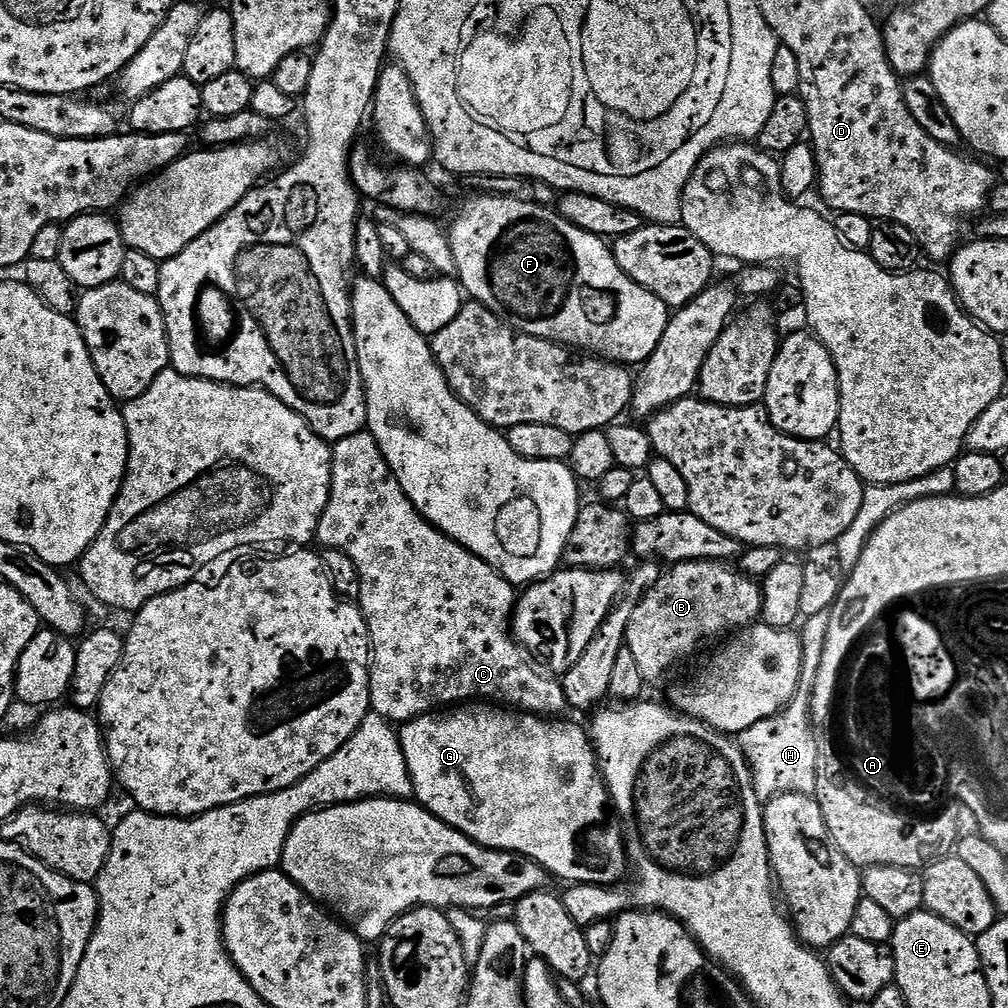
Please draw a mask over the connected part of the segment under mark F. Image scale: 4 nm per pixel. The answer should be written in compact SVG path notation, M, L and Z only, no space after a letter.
M472 194L469 200L460 208L460 213L452 220L452 229L447 229L448 245L454 250L454 262L456 263L456 276L458 283L471 299L486 306L499 320L507 320L511 328L517 332L525 332L528 336L553 340L555 344L563 344L573 350L579 350L584 354L591 354L602 360L610 360L625 366L643 365L645 360L654 354L658 342L662 342L662 334L668 325L670 309L662 303L653 292L638 286L618 266L611 247L601 237L594 234L586 234L586 230L578 230L566 218L562 218L555 207L535 204L534 202L522 202L515 200L513 196L493 196L491 194Z

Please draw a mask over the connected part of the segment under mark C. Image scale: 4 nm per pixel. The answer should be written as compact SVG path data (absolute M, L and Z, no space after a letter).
M365 430L358 434L350 434L350 438L342 438L332 444L332 485L330 486L330 498L326 502L326 510L318 522L315 543L321 549L333 548L346 554L357 566L361 576L362 611L364 621L368 627L368 633L372 639L372 681L370 682L370 698L372 699L371 711L376 712L382 718L386 718L393 725L403 726L410 720L416 720L420 716L435 713L437 710L447 709L449 706L460 706L465 702L495 702L500 706L518 706L519 711L533 716L556 718L560 711L569 707L566 702L563 683L551 675L543 676L512 635L510 621L512 610L516 607L518 592L514 585L506 577L500 575L486 563L478 558L470 550L466 550L458 542L454 542L444 532L439 532L430 521L406 498L402 486L398 486L398 478L390 470L382 450L378 450L378 442L374 442L371 432Z

